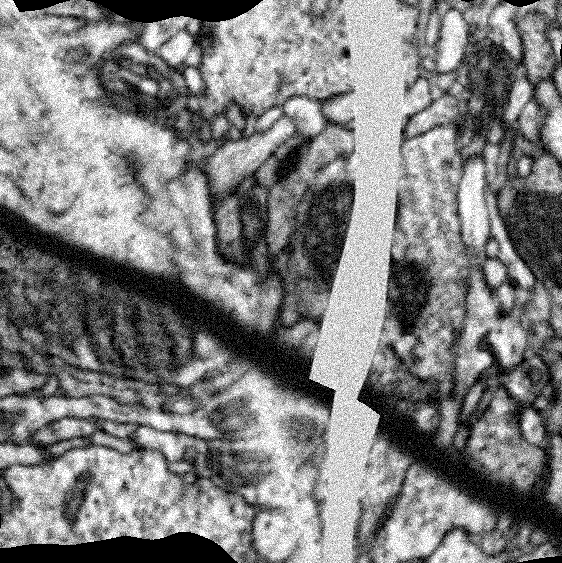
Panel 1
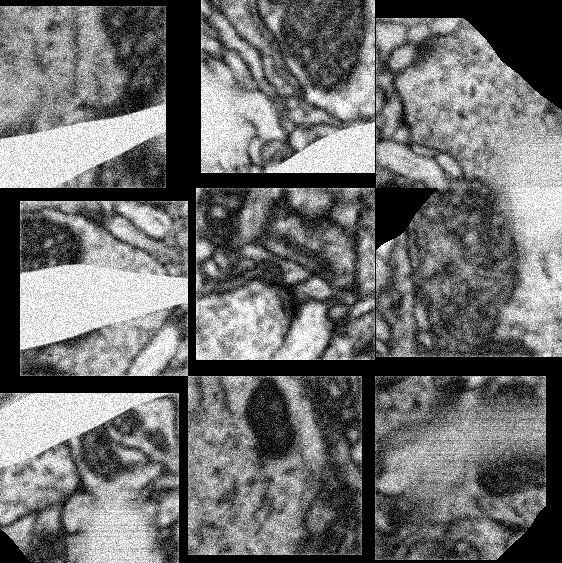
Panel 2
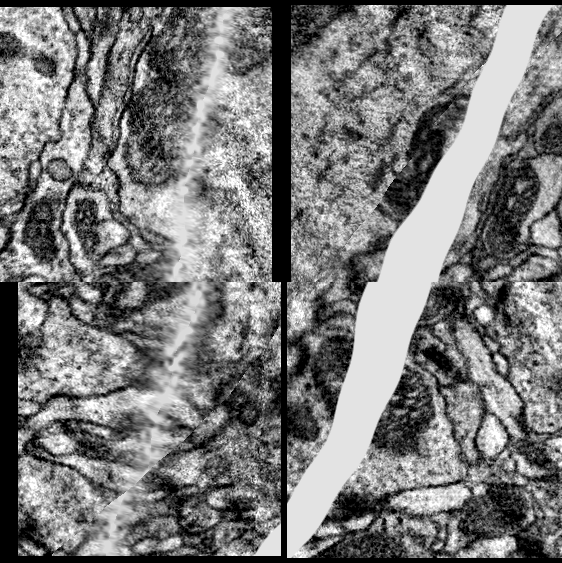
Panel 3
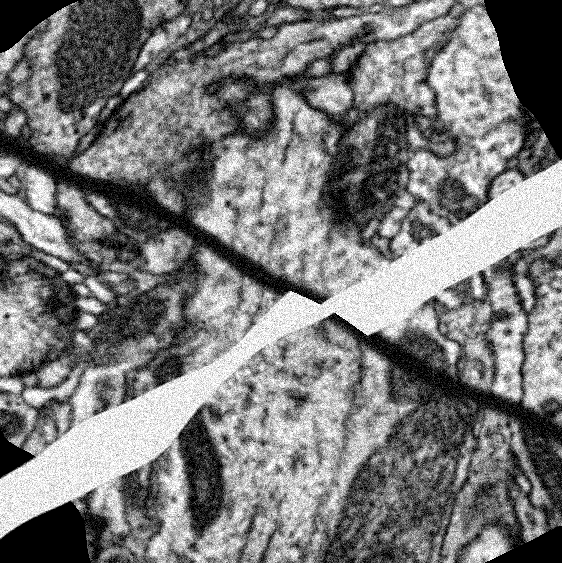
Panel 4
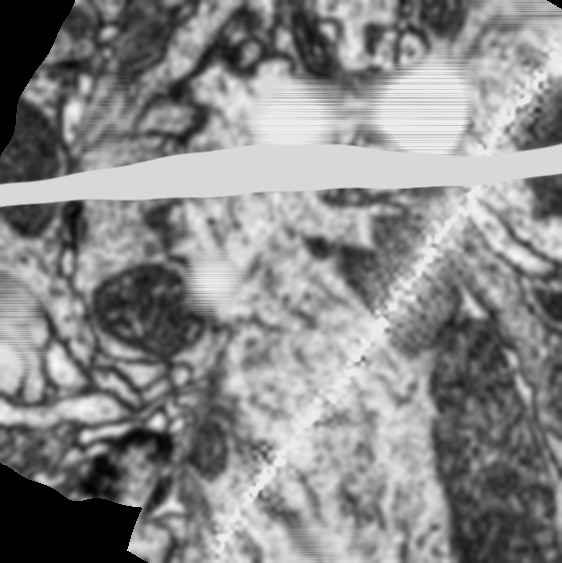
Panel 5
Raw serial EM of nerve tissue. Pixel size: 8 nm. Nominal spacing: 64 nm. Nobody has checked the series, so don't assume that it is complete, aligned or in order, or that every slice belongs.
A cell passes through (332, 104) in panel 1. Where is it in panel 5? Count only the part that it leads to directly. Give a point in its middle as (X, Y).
(63, 370)

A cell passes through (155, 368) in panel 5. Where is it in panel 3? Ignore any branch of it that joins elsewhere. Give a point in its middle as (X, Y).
(465, 409)

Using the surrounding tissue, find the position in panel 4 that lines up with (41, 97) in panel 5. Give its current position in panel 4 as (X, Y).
(146, 5)

